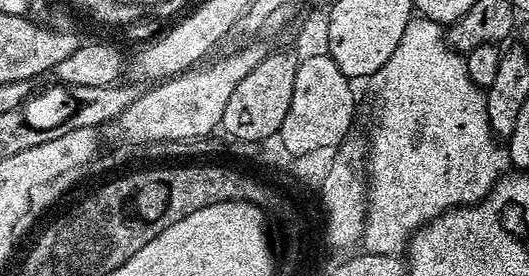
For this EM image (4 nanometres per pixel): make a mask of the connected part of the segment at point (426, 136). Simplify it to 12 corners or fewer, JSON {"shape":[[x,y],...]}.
{"shape":[[412,18],[370,77],[361,246],[398,255],[504,171],[484,89]]}

